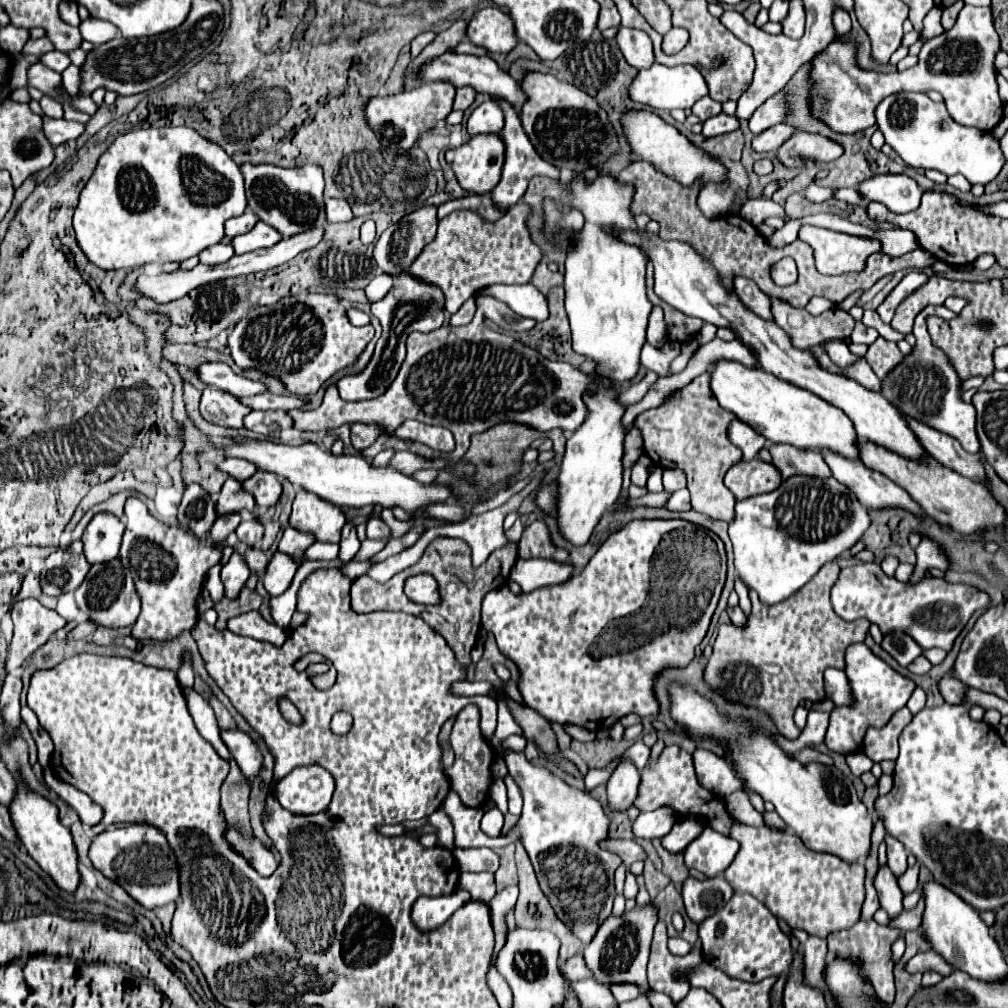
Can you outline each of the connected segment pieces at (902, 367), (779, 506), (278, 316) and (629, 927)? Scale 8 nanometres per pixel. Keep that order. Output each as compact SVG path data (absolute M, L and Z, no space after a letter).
M926 306L914 320L914 336L916 336L916 352L910 352L904 356L904 360L892 368L886 378L882 378L882 390L880 394L890 400L894 408L898 408L902 414L928 424L934 430L946 432L948 436L954 436L966 452L978 452L980 442L976 436L976 410L972 404L966 404L962 400L962 380L954 366L948 366L944 352L938 352L938 348L932 344L932 338L926 330L926 316L938 314L942 318L956 318L954 312L950 312L946 306Z
M792 476L774 492L738 502L734 512L728 534L734 544L736 572L764 604L786 600L822 564L850 550L870 526L868 510L836 478L816 480L810 476Z
M306 292L286 296L272 306L252 308L228 336L230 356L242 370L260 370L278 378L290 394L316 394L338 370L358 360L374 336L372 326L352 326L336 294Z
M652 904L648 906L636 906L634 910L626 912L624 916L616 918L610 916L602 926L600 932L596 932L592 944L584 948L584 958L590 970L594 972L594 980L602 984L612 984L612 982L634 982L642 990L648 988L646 982L646 962L650 954L650 940L652 940L652 930L656 926L656 910Z

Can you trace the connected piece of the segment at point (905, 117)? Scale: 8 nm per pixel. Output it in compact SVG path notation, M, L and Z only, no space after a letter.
M898 92L884 98L876 108L876 124L900 158L922 170L940 170L946 176L962 174L970 184L990 184L1004 166L1004 154L990 132L962 126L950 118L944 104L932 102L926 94Z

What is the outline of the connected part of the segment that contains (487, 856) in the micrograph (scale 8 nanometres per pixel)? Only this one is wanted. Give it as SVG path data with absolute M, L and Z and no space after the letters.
M454 848L452 854L460 870L496 872L500 868L500 856L490 848Z

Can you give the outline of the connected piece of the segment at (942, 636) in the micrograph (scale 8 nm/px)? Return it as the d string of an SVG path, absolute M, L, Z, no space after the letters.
M876 562L842 568L840 578L832 588L832 606L838 616L848 622L866 618L872 624L878 624L884 636L902 630L914 638L922 650L942 648L948 652L972 612L986 604L988 596L968 584L950 584L934 576L922 576L916 584L900 582L894 576L886 576Z

